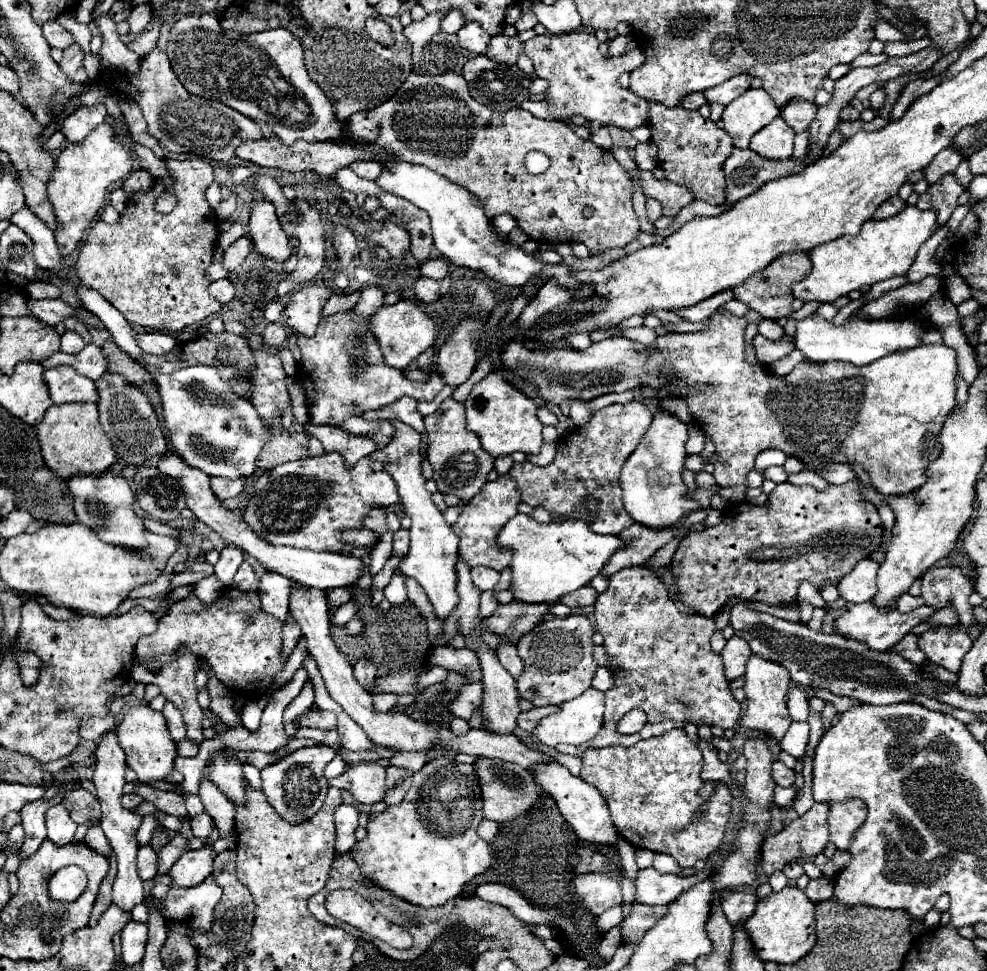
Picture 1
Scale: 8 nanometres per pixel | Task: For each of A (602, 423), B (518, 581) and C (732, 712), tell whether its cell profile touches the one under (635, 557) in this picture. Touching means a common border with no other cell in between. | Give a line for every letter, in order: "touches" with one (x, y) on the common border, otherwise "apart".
A: touches (626, 529)
B: touches (612, 553)
C: touches (627, 567)

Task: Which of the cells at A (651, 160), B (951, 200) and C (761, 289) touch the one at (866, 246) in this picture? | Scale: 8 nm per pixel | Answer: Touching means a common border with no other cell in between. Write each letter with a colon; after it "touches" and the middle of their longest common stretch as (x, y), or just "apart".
A: apart
B: touches (929, 209)
C: touches (802, 277)

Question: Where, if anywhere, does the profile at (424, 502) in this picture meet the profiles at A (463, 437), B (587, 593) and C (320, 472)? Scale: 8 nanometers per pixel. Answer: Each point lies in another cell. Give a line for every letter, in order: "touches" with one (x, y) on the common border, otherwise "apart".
A: touches (422, 448)
B: apart
C: touches (395, 483)

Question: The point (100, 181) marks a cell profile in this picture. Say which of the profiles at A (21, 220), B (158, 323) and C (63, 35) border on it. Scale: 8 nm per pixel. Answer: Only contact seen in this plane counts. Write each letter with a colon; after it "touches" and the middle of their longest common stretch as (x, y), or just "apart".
A: touches (58, 247)
B: touches (86, 230)
C: apart

